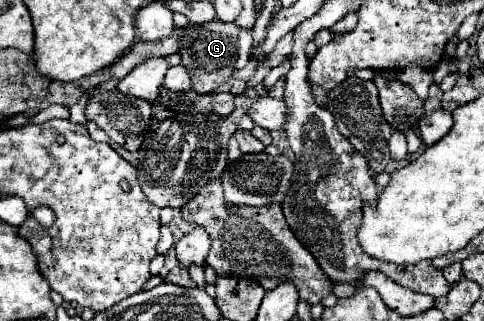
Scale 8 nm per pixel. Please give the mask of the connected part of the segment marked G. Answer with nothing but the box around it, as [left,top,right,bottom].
[181,20,237,94]

